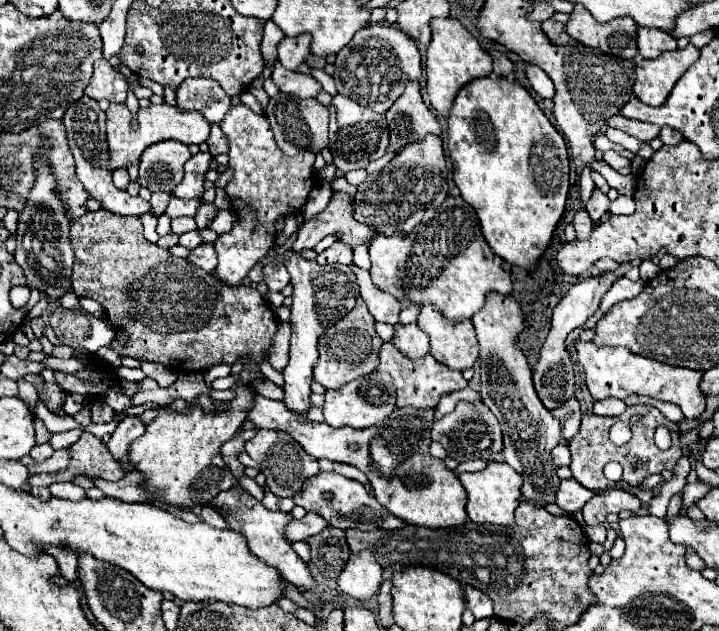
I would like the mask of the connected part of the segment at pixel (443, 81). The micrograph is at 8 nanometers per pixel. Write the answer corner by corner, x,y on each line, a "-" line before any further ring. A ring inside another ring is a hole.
453,17
435,19
431,21
433,39
425,55
425,71
427,71
427,93
429,101
439,115
449,115
451,103
457,91
475,77
489,75
491,69
491,55
479,45
479,41
461,25
461,21

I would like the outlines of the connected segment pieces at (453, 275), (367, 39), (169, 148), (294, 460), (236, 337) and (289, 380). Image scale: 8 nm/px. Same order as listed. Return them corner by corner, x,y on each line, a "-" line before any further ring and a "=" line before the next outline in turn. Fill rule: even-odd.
449,197
443,201
443,205
431,213
433,219
431,221
423,221
419,227
415,227
407,237
401,237
401,235
391,235
391,237
385,237
385,235
377,235
371,245
369,245
369,255
371,255
371,269
369,269
369,275
373,279
373,283
395,295
397,301
401,301
403,309
409,307
409,305
435,305
445,317
449,317
449,321
469,321
475,311
479,311
485,301
487,301
487,293
501,293
501,295
511,295
511,277
509,273
497,265
491,255
493,251
489,249
483,233
481,233
481,225
479,225
479,219
475,215
475,209
465,203
461,197
-
423,289
423,303
415,301
413,293
=
387,25
365,27
337,53
333,79
341,95
351,97
363,107
375,109
375,113
385,113
401,97
407,81
421,79
421,55
415,41
403,31
=
161,141
161,143
147,147
139,161
139,185
147,187
149,191
171,193
175,185
179,185
179,181
183,179
183,165
189,157
191,157
189,147
179,141
=
259,429
257,435
251,441
245,443
245,451
265,467
263,473
267,477
269,489
275,495
281,495
281,497
293,497
293,493
297,493
301,489
301,485
307,477
319,473
317,459
307,455
303,451
303,447
299,447
297,441
291,439
287,433
275,433
275,431
269,431
269,429
-
277,443
283,447
283,451
271,451
271,447
275,447
=
87,211
83,217
79,217
79,221
73,221
71,223
71,241
73,241
73,249
75,249
75,265
73,265
73,291
77,297
91,297
95,301
99,301
107,313
107,317
113,321
115,327
119,329
125,329
127,335
129,335
129,343
127,345
117,345
117,343
111,343
111,347
119,353
119,355
127,355
127,357
135,357
139,361
155,361
155,363
163,363
175,371
185,371
185,373
191,373
191,371
207,371
209,367
213,365
221,365
221,363
227,363
227,365
235,365
239,359
247,359
247,365
245,369
251,369
251,371
259,371
259,361
267,359
269,357
269,349
273,345
273,337
277,333
277,327
279,327
279,321
275,317
275,311
265,303
263,295
253,289
253,287
231,287
227,289
225,283
221,283
219,279
215,279
211,273
195,267
195,265
189,265
187,261
183,261
181,257
173,257
169,251
163,251
159,249
157,245
149,243
145,237
143,237
143,223
139,217
125,217
125,215
117,215
117,213
111,213
111,211
=
291,255
285,261
285,267
291,275
293,285
293,305
291,305
291,349
289,349
289,363
283,369
285,377
285,405
291,411
303,413
309,409
309,395
311,395
311,381
313,381
313,367
319,361
317,341
327,327
335,321
343,319
353,307
359,297
359,283
351,265
319,265
315,259
309,261
301,255

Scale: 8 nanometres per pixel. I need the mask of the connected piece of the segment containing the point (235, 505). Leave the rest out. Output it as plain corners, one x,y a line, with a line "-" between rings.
231,487
229,491
223,491
219,493
213,501
211,501
211,507
215,511
221,513
221,517
229,523
229,527
233,531
239,531
247,545
249,545
249,551
259,557
263,563
271,565
273,569
277,569
281,573
281,577
295,585
297,589
301,591
313,591
317,587
315,579
311,577
309,569
307,569
307,563
293,551
293,545
287,541
285,537
285,529
287,525
293,521
293,515
291,513
283,513
283,511
269,511
261,501
257,501
255,497
251,497
247,491
243,491
241,487

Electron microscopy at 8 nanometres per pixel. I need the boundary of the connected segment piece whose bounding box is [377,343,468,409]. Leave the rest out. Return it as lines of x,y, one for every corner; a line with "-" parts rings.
385,343
379,353
379,365
377,371
387,371
393,379
393,385
397,389
397,407
417,407
417,409
435,409
439,405
439,399
445,393
459,391
461,383
468,383
461,371
451,371
445,365
437,363
431,355
427,355
423,361
411,361
401,351
397,351
391,343

